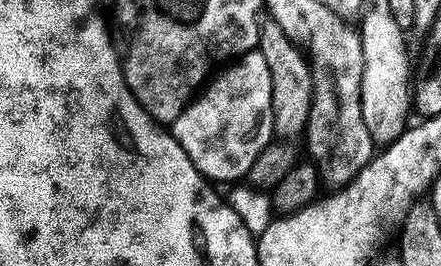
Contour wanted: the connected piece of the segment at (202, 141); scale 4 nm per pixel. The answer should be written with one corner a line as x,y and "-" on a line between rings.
254,50
245,53
243,56
238,56
236,60
221,71
218,71
204,85
203,91
185,107
183,114
179,114
179,118
171,126
171,131
179,142
179,146
183,146
187,158
191,158
193,165
199,169
206,180
210,182
233,180
231,182
237,182
248,177
251,162
255,162
255,158
259,158
259,154
275,136
273,131
271,66
261,51

